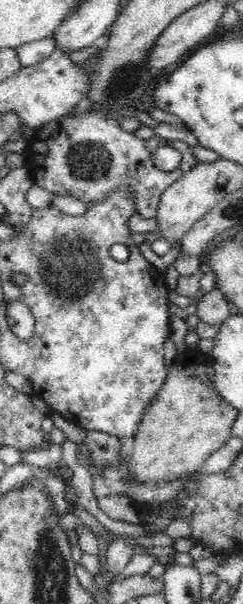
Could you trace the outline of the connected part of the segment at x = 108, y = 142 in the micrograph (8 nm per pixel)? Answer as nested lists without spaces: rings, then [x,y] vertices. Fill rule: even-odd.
[[[91,108],[81,111],[75,115],[69,114],[51,120],[43,127],[34,130],[34,135],[30,138],[27,148],[24,151],[27,162],[26,165],[33,176],[34,183],[48,192],[56,195],[70,195],[82,202],[92,203],[103,200],[110,192],[118,187],[130,187],[132,195],[136,197],[134,205],[136,212],[144,218],[156,217],[156,206],[160,202],[160,196],[168,186],[174,184],[185,172],[191,171],[200,161],[196,159],[193,148],[182,140],[168,140],[159,135],[154,138],[138,138],[133,132],[126,132],[116,121],[114,114],[108,113],[103,109]],[[160,146],[172,146],[179,150],[182,159],[178,168],[171,172],[159,170],[152,163],[152,153]]]

